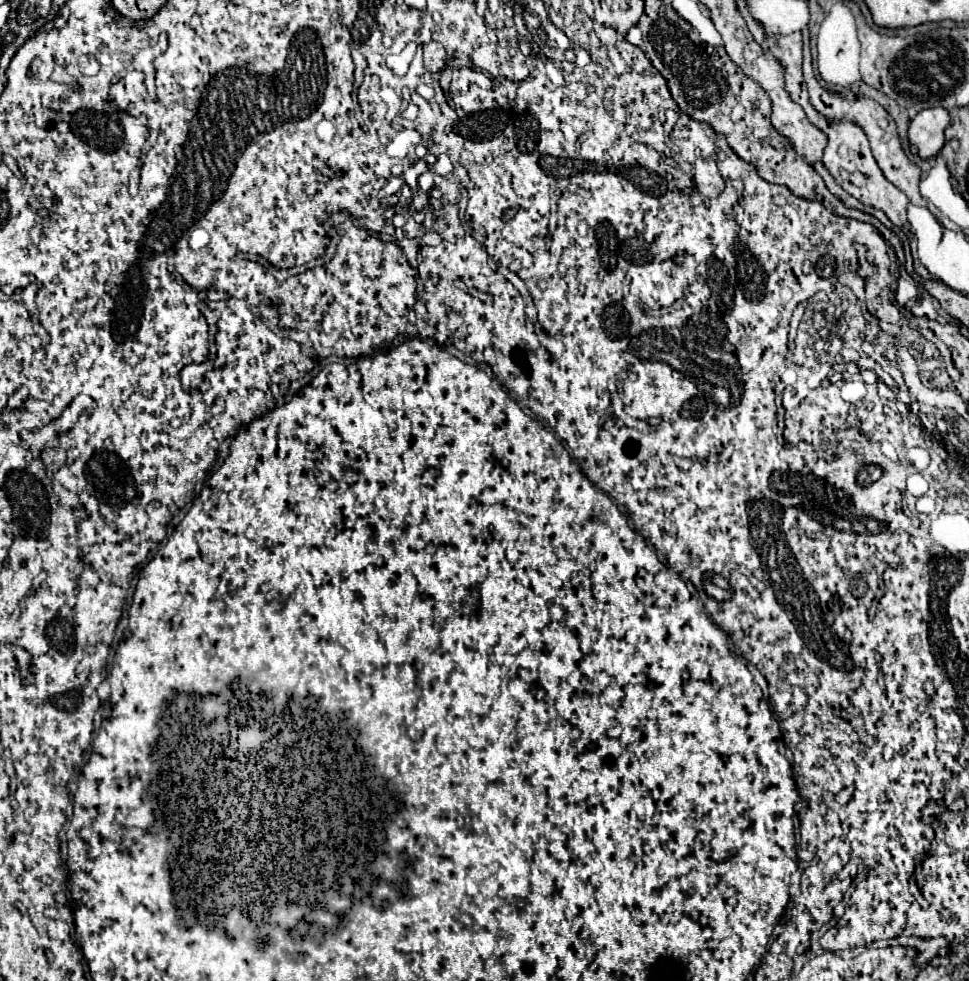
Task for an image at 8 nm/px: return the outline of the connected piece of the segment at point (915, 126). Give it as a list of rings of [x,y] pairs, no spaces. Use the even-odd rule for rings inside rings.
[[[944,107],[924,109],[912,121],[908,129],[910,153],[920,159],[936,157],[944,145],[944,131],[950,125],[950,115]]]

